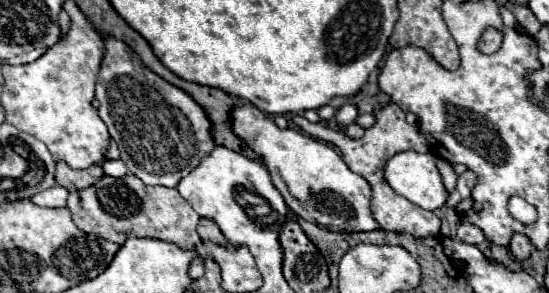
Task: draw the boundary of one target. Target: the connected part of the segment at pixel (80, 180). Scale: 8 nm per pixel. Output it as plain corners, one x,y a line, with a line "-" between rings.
57,163
57,171
55,171
57,185
65,187
67,191
77,191
77,189
91,187
101,177
103,177
101,165
91,165
87,169
75,171
75,169
67,167
67,163

